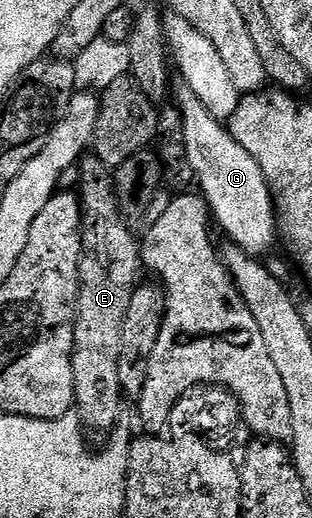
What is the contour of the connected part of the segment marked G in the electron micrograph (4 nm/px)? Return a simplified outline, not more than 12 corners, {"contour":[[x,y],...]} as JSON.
{"contour":[[182,79],[171,97],[196,188],[232,244],[279,234],[259,163]]}

